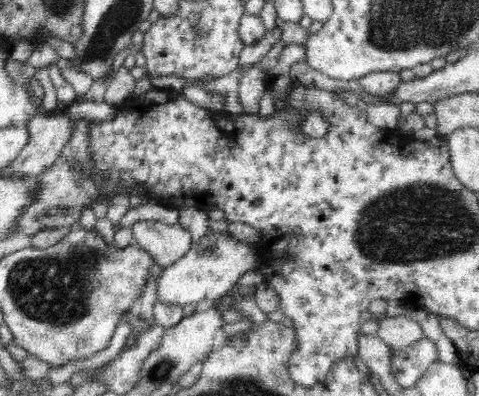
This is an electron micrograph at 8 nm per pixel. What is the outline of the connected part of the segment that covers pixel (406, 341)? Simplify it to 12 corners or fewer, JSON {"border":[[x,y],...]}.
{"border":[[410,316],[379,317],[374,341],[393,349],[423,339]]}

